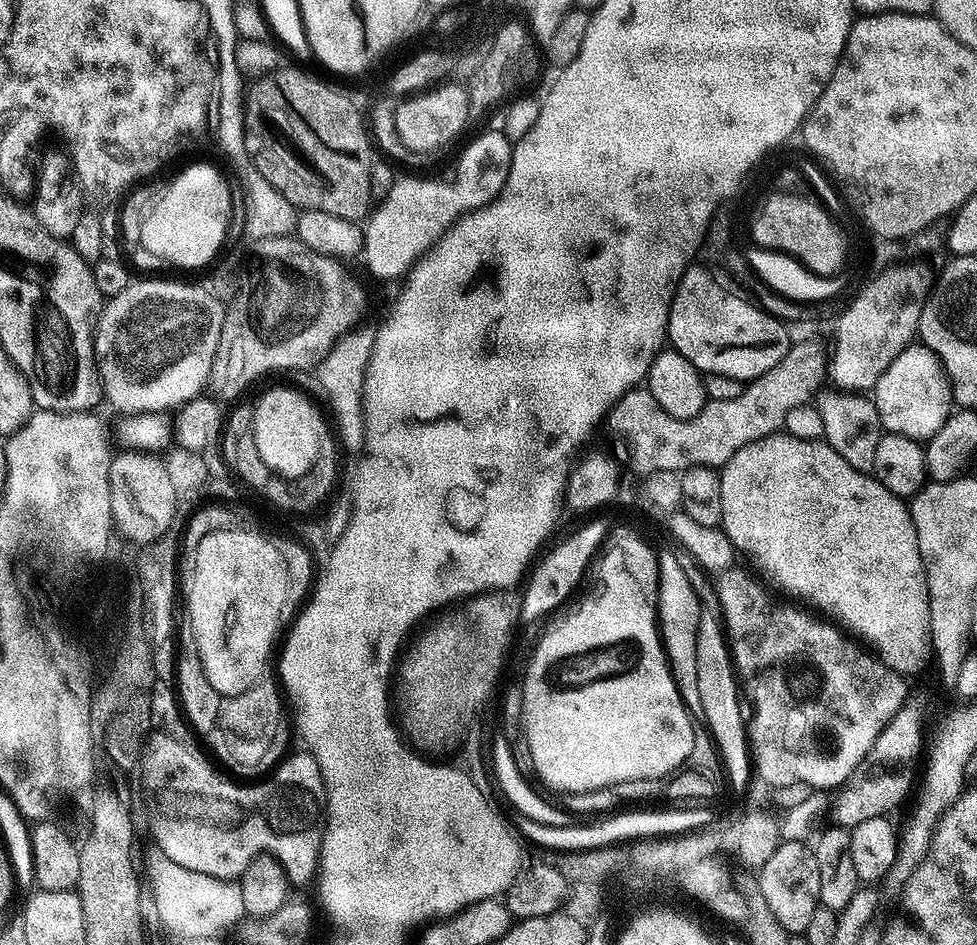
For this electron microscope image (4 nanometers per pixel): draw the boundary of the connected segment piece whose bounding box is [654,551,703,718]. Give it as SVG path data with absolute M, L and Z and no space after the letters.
M674 551L660 552L658 556L660 573L654 589L654 603L658 617L658 635L664 642L664 651L668 654L668 664L672 668L672 677L682 702L688 707L688 715L702 717L701 697L698 695L697 671L695 670L695 636L698 634L700 599L682 570L682 562Z

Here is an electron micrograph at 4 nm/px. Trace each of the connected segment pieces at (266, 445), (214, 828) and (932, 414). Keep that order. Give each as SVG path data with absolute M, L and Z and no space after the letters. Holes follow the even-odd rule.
M272 388L260 396L253 407L254 442L262 462L278 477L288 476L289 481L306 475L316 464L320 441L325 439L324 420L320 412L300 392L292 388Z
M188 748L185 750L184 764L172 768L154 764L154 770L162 770L162 774L147 774L161 808L156 836L173 860L211 872L219 880L236 882L257 858L267 854L284 868L289 885L304 884L317 875L328 791L322 770L311 752L294 753L277 770L276 784L239 788L212 769L213 761L207 755L196 756ZM288 796L296 796L296 800L288 800Z
M919 342L902 350L902 354L898 354L894 362L890 362L882 378L878 378L874 399L880 426L885 433L902 434L921 442L931 440L933 434L948 421L954 411L952 386L944 373L944 367L938 357Z

